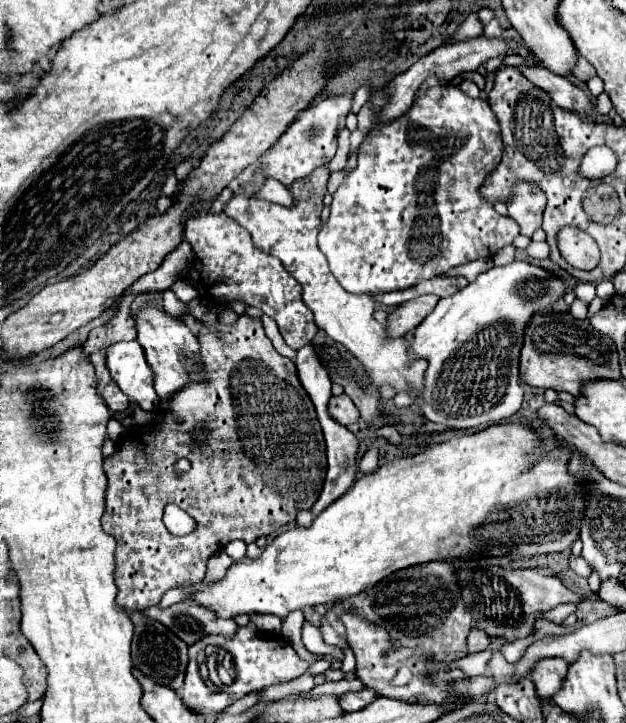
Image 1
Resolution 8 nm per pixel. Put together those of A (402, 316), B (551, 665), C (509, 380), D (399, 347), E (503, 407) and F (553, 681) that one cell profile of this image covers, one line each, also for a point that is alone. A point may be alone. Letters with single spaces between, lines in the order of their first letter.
A
B F
C E
D

